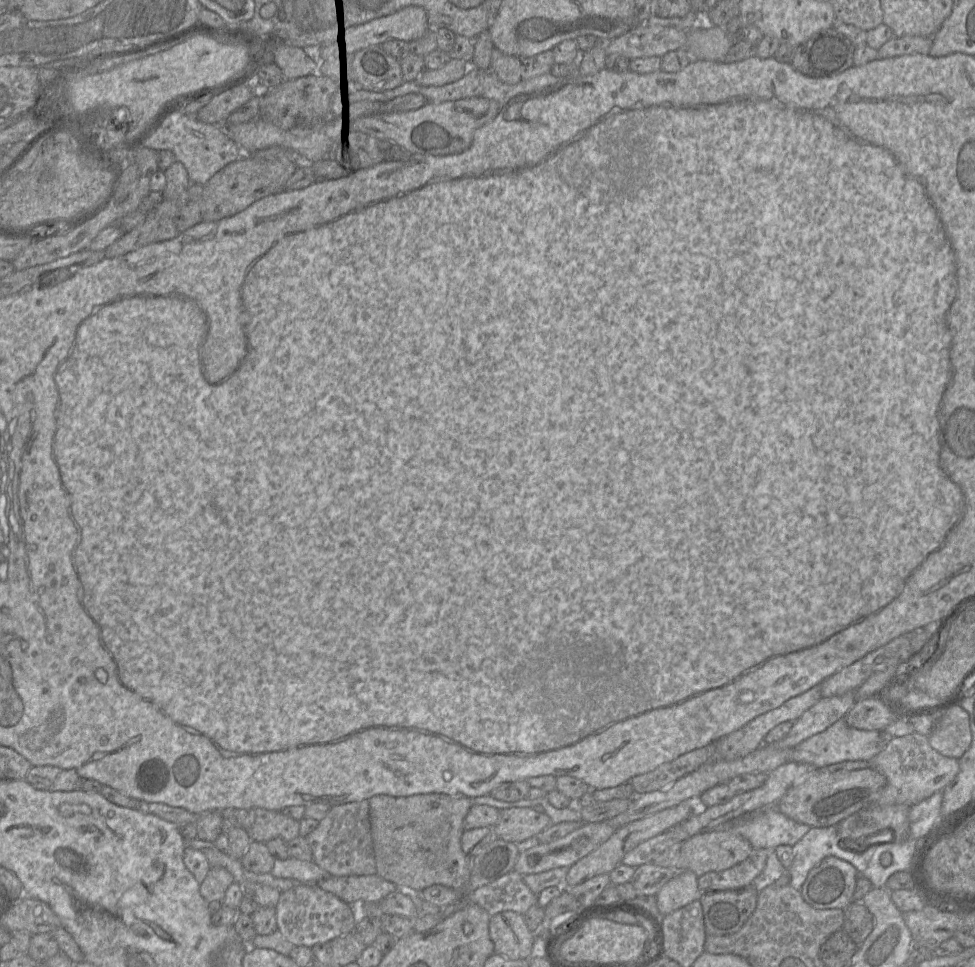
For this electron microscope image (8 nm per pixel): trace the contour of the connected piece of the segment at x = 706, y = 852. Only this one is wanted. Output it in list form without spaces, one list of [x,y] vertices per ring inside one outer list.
[[[725,828],[701,832],[681,844],[681,853],[686,869],[691,870],[698,877],[707,872],[720,872],[729,869],[746,860],[752,851],[753,847],[746,839]]]

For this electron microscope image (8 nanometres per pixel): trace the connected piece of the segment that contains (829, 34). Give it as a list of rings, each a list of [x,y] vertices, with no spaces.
[[[833,27],[796,47],[791,66],[808,77],[835,76],[854,66],[856,46]]]

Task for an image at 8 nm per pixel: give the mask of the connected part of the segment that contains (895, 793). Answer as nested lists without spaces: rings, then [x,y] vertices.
[[[916,732],[903,737],[887,738],[882,751],[869,761],[886,779],[885,787],[873,806],[918,804],[942,791],[956,777],[959,771],[958,760],[938,753],[930,746],[928,736]]]

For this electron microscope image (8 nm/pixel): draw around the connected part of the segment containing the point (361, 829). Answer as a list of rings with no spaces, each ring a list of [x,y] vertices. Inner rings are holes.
[[[368,800],[332,805],[327,815],[305,838],[311,847],[313,861],[329,874],[334,876],[376,874]]]

